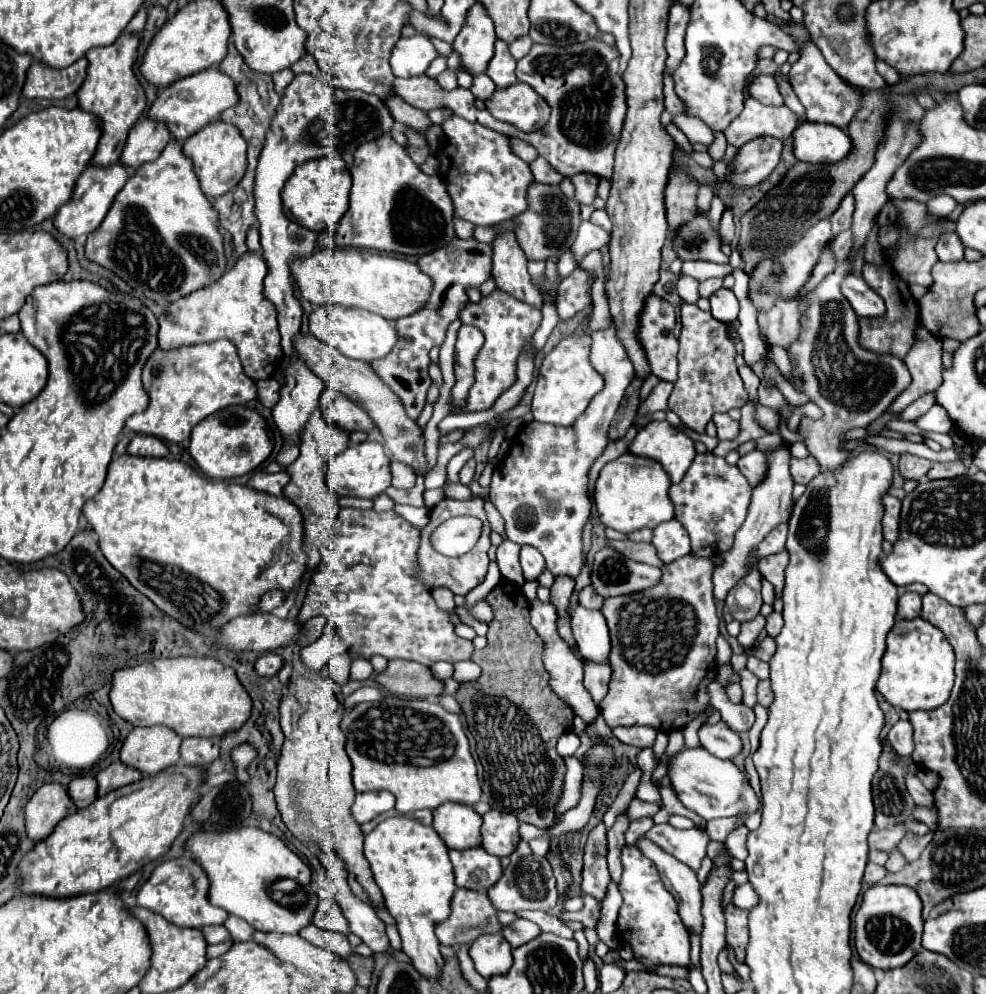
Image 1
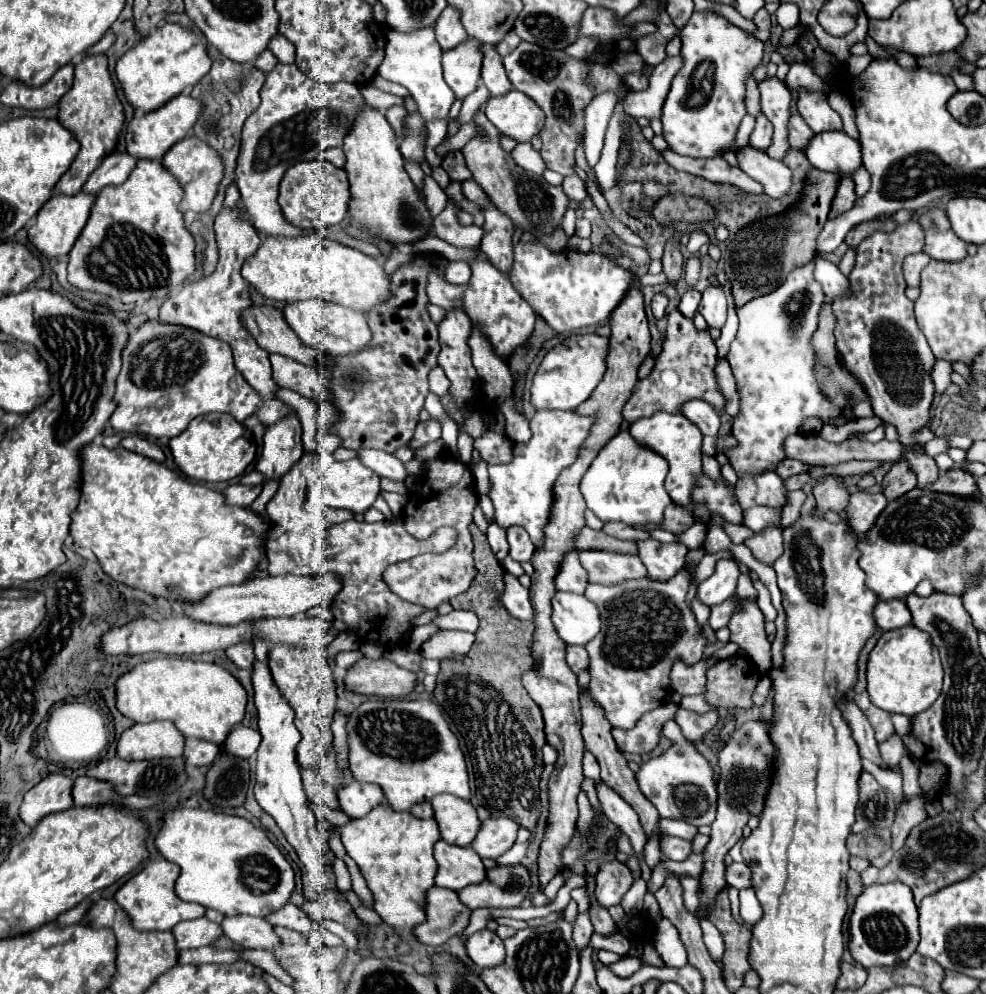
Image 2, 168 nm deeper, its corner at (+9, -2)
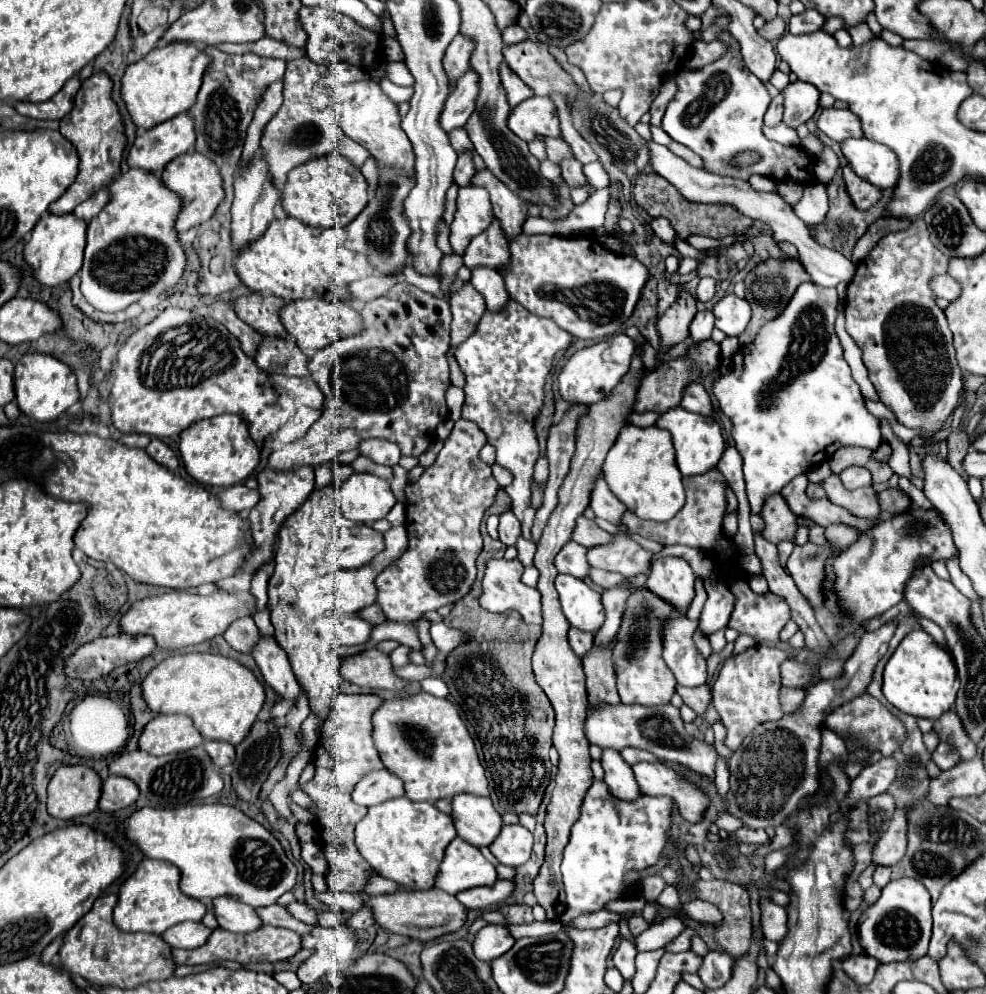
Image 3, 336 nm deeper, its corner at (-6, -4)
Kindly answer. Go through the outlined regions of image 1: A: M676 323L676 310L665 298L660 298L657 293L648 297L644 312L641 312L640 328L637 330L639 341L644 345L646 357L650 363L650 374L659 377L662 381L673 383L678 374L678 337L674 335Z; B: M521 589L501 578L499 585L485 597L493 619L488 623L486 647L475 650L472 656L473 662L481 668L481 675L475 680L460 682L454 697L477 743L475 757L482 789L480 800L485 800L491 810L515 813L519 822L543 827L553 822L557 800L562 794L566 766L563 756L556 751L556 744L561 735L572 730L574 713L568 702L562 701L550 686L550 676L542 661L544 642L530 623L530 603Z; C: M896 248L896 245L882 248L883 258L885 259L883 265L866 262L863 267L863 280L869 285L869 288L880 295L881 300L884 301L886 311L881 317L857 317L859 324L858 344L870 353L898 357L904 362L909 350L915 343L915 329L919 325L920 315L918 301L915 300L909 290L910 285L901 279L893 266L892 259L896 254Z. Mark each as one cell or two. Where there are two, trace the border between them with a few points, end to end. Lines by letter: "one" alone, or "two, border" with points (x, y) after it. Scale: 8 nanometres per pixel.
A: one
B: one
C: one

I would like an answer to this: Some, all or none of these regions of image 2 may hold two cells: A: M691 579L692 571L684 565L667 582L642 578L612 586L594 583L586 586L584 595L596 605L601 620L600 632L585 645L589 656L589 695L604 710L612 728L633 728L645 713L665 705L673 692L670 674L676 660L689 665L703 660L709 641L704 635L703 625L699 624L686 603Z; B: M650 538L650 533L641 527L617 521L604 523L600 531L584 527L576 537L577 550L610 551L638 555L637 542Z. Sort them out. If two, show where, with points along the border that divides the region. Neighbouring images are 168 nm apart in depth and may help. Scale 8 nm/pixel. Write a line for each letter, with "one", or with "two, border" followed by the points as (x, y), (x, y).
A: one
B: two, border (600, 530), (618, 539), (634, 540), (636, 542)

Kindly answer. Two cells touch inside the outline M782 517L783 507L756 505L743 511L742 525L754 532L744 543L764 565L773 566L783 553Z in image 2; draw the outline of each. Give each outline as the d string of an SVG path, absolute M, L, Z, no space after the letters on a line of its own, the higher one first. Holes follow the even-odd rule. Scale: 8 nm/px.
M756 505L743 511L742 525L751 529L753 534L760 533L767 527L782 528L783 507Z
M767 527L760 533L748 535L744 543L760 563L773 566L783 553L782 528Z

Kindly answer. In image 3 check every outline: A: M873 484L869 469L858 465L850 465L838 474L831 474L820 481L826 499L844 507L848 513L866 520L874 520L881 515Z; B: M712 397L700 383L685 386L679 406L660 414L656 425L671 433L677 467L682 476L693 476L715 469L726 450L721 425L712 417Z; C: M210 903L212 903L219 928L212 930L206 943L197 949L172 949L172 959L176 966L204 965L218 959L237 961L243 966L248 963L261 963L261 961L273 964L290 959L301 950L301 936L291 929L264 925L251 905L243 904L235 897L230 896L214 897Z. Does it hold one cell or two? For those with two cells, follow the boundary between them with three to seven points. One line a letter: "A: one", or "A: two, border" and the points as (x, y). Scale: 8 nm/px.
A: two, border (838, 474), (840, 481), (849, 489), (872, 485)
B: two, border (679, 406), (692, 412), (711, 416)
C: two, border (263, 925), (254, 931), (243, 933), (219, 928)

